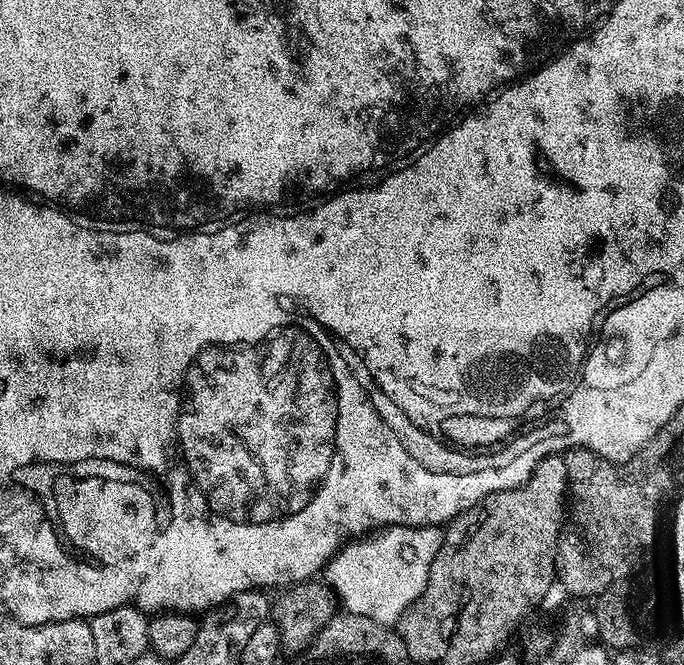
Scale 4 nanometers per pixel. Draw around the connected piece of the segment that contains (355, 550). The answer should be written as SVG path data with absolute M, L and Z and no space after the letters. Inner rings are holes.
M435 524L421 528L389 526L345 544L328 561L323 579L345 613L395 625L400 615L422 594L443 537L443 531Z

